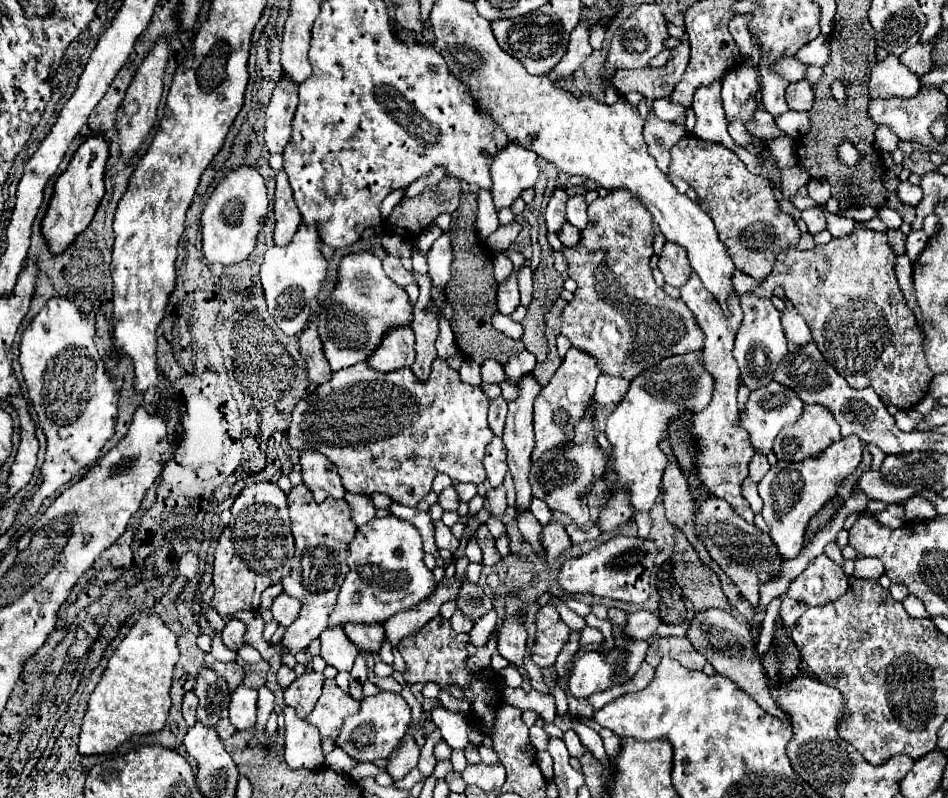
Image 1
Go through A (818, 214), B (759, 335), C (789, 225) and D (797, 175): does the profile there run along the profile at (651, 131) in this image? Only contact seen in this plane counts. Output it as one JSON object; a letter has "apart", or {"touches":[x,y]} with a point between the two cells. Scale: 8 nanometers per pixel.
{"A":"apart","B":"apart","C":{"touches":[670,151]},"D":"apart"}

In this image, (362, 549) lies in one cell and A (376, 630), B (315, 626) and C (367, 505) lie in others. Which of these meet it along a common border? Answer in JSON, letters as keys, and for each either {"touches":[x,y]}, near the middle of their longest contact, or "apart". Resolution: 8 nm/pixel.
{"A":{"touches":[363,622]},"B":{"touches":[344,577]},"C":{"touches":[367,522]}}

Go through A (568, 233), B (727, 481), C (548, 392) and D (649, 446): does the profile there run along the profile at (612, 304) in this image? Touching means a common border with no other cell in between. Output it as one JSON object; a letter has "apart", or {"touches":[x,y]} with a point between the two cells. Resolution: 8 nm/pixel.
{"A":{"touches":[577,242]},"B":{"touches":[698,324]},"C":{"touches":[590,356]},"D":{"touches":[662,359]}}

